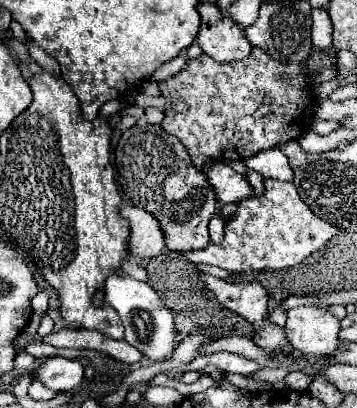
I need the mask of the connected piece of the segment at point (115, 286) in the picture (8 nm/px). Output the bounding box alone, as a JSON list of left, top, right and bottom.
[104,273,176,363]

